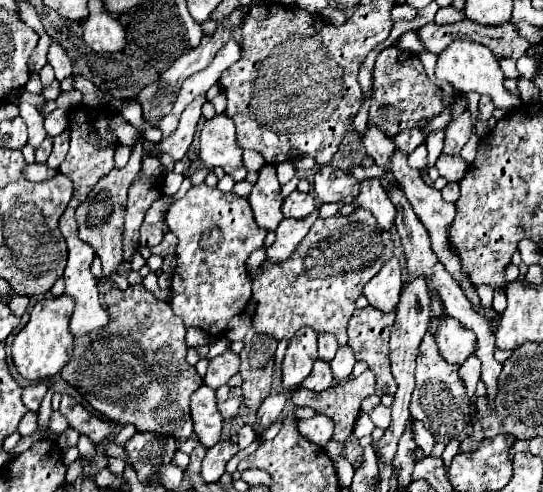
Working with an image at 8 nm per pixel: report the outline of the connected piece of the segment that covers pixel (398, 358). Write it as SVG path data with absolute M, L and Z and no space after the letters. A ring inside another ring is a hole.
M408 273L404 277L404 289L402 289L402 297L400 303L396 307L396 323L392 327L390 333L390 365L392 365L392 375L398 383L398 391L394 395L394 403L392 403L392 423L386 429L384 437L380 441L374 441L372 447L376 453L382 455L382 459L386 463L392 463L392 457L396 453L398 441L406 429L408 417L410 417L410 395L414 389L414 369L416 369L416 357L418 357L418 347L420 341L426 333L426 317L430 315L430 299L428 299L428 289L426 289L426 281L424 275L420 273Z

